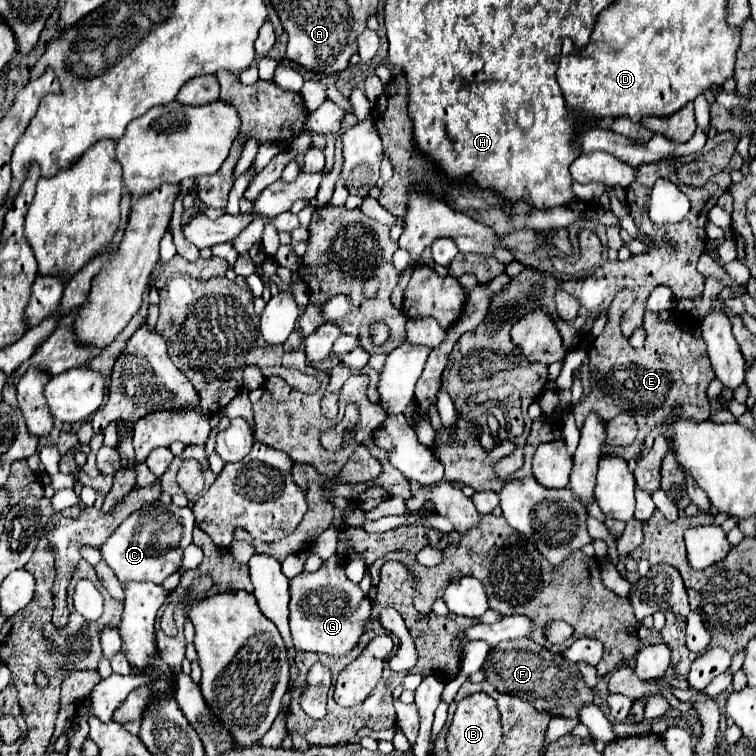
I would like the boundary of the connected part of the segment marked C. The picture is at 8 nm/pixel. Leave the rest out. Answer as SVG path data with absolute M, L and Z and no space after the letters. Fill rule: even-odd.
M155 501L129 515L115 529L115 533L103 543L101 553L105 563L113 569L113 573L119 577L121 583L127 581L163 583L169 575L181 569L183 551L191 545L193 527L195 527L195 517L189 507L177 507L173 503L165 505ZM169 553L171 553L171 563L169 563Z

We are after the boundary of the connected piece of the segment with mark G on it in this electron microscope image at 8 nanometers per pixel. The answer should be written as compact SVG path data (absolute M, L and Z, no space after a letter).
M339 557L323 561L315 573L299 573L289 585L289 625L297 651L315 651L325 655L347 655L363 637L371 621L371 599L345 575L345 563Z

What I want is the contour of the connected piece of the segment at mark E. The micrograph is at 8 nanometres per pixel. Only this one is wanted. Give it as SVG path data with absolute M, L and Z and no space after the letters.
M647 311L645 329L645 347L633 349L621 335L619 321L609 313L603 333L593 339L589 347L593 391L573 409L577 427L583 425L591 411L599 413L605 423L619 413L627 413L637 421L639 433L643 437L653 429L667 437L667 427L671 427L675 419L695 419L695 423L709 419L707 387L715 373L709 363L707 345L703 343L699 331L699 321L691 319L689 313L681 317L673 311Z

